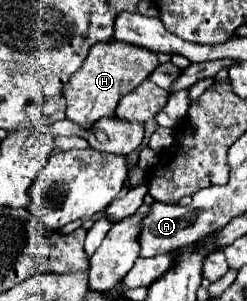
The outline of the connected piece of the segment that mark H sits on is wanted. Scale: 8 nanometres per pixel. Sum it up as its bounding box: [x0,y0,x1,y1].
[63,39,159,129]

